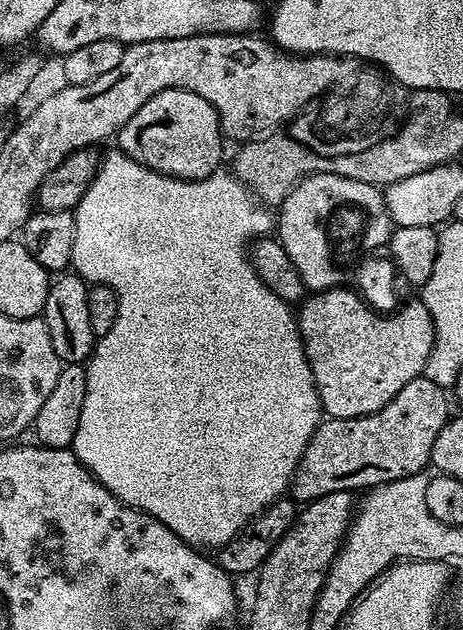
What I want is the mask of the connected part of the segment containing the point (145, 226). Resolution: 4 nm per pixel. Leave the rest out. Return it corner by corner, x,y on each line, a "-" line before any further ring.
121,149
113,150
101,156
92,185
88,185
84,197
80,197
78,206
72,212
76,225
72,249
73,270
87,284
102,283
105,287
111,287
118,298
116,325
112,325
112,329
108,329
108,333
95,342
94,350
85,364
88,393
84,393
84,409
80,409
80,425
76,425
72,450
74,456
96,476
100,485
104,485
104,489
108,489
108,493
112,493
120,502
137,511
145,511
156,521
168,525
172,533
195,549
222,549
241,535
265,507
270,507
287,494
294,482
294,471
300,457
324,418
295,312
291,304
276,297
276,293
272,293
272,289
260,281
250,263
248,248
255,239
271,234
272,215
229,170
213,171
203,179
177,179
140,165
140,161
128,157

